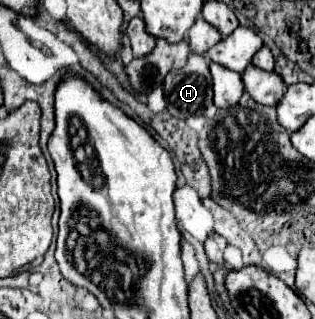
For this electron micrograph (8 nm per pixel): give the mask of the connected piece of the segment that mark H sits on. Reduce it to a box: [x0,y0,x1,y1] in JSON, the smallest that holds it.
[163,54,213,120]

